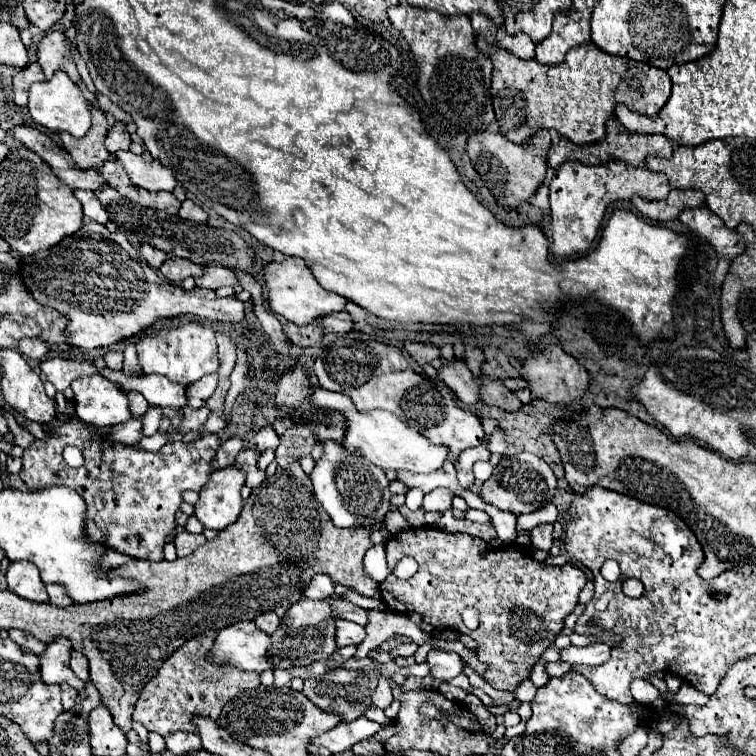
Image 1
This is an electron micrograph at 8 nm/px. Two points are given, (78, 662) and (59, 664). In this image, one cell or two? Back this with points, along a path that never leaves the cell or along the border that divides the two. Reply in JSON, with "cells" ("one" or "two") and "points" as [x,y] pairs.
{"cells":"two","points":[[73,650],[71,651],[71,659],[69,661],[69,665],[71,666],[73,673],[77,675],[79,679],[88,682]]}

